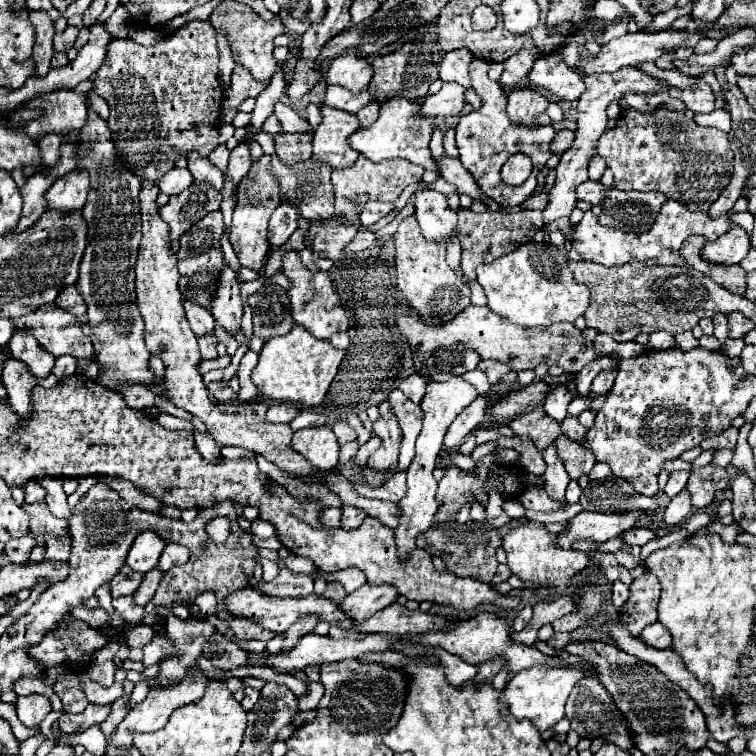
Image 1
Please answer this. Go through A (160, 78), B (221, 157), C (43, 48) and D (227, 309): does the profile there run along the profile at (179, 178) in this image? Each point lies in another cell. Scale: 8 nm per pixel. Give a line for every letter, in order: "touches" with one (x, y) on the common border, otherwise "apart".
A: touches (164, 174)
B: apart
C: apart
D: apart

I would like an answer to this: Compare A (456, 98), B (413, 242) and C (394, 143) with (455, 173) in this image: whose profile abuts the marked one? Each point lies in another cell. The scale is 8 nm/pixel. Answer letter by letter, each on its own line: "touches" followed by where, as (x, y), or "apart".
A: apart
B: apart
C: touches (437, 166)

